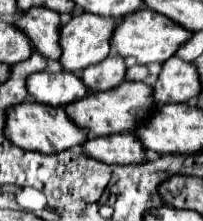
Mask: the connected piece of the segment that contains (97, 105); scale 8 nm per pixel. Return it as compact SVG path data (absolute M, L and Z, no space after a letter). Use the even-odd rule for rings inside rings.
M122 82L122 86L116 86L108 92L92 92L68 106L64 106L64 112L68 112L68 118L76 124L88 130L90 138L94 136L108 136L122 130L134 130L136 122L142 118L148 118L154 108L152 100L152 86L146 86L142 82Z

